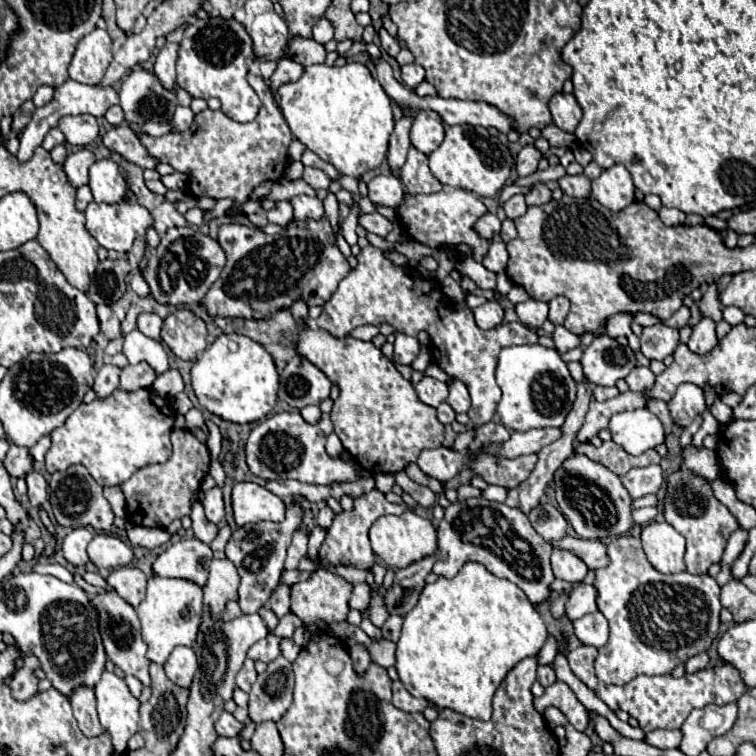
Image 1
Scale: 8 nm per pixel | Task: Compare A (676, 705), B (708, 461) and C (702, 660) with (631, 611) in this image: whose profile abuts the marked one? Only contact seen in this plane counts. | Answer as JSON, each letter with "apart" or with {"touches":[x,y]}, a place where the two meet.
{"A":{"touches":[626,682]},"B":"apart","C":{"touches":[693,655]}}

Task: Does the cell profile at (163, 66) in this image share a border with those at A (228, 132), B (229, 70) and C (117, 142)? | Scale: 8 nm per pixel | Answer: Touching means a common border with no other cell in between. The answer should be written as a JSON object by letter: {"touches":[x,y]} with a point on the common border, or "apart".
{"A":"apart","B":{"touches":[176,64]},"C":"apart"}

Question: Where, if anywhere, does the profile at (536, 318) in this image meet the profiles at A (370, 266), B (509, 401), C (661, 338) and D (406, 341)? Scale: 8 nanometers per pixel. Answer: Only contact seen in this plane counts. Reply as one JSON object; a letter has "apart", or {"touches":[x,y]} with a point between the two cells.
{"A":{"touches":[527,325]},"B":"apart","C":"apart","D":"apart"}

